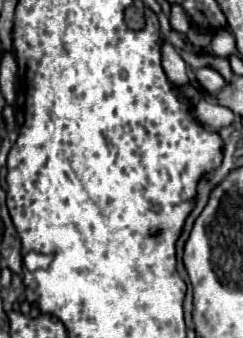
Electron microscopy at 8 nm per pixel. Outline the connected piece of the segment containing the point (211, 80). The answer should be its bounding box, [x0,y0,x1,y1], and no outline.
[195,66,227,94]

